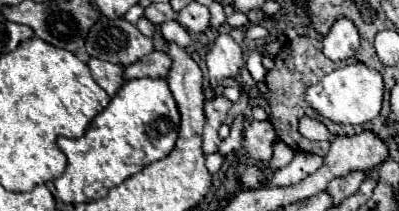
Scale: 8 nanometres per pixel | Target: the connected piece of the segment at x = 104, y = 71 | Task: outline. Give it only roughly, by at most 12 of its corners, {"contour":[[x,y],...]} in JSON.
{"contour":[[99,58],[87,62],[95,82],[115,96],[123,66]]}

